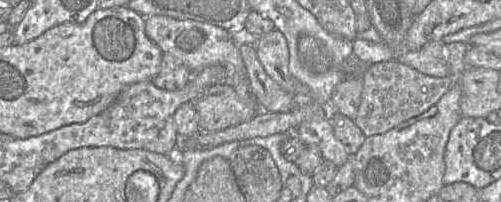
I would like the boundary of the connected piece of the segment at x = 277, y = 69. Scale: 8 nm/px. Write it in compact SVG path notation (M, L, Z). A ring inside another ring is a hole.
M276 29L257 39L259 61L270 78L295 96L295 80L288 70L288 48L284 36Z

